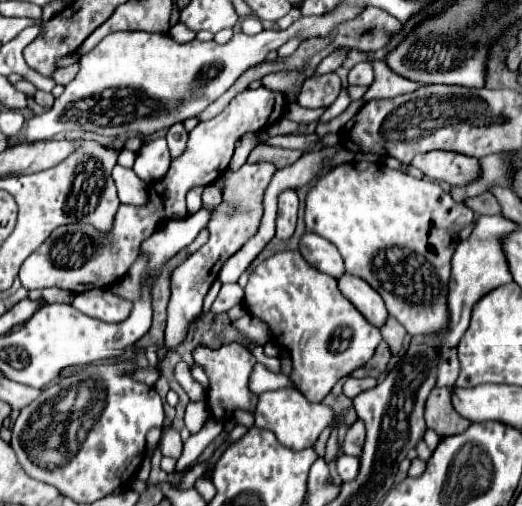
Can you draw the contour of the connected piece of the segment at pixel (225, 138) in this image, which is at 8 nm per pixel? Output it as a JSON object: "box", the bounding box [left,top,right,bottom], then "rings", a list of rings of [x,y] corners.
{"box":[21,87,285,293],"rings":[[[259,87],[255,91],[245,89],[217,117],[201,121],[189,133],[185,151],[179,157],[171,159],[167,175],[149,185],[149,197],[145,205],[119,205],[111,233],[99,233],[99,229],[87,223],[71,223],[55,229],[47,237],[47,241],[21,265],[21,285],[25,289],[61,287],[73,293],[83,293],[87,289],[109,287],[115,281],[123,279],[129,267],[135,263],[135,253],[139,253],[141,241],[147,239],[161,223],[169,219],[183,219],[187,215],[185,195],[193,187],[211,185],[219,179],[219,175],[223,175],[233,157],[235,143],[247,131],[261,131],[269,127],[273,121],[283,117],[283,113],[285,103],[281,103],[279,91],[269,91],[265,87]]]}

